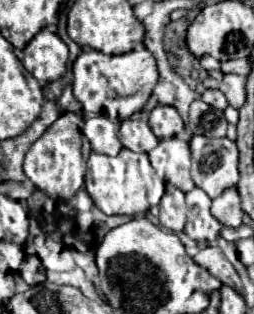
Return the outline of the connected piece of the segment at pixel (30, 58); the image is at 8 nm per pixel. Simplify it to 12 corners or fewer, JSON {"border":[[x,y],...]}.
{"border":[[49,29],[23,49],[25,69],[41,85],[67,69],[69,49]]}

